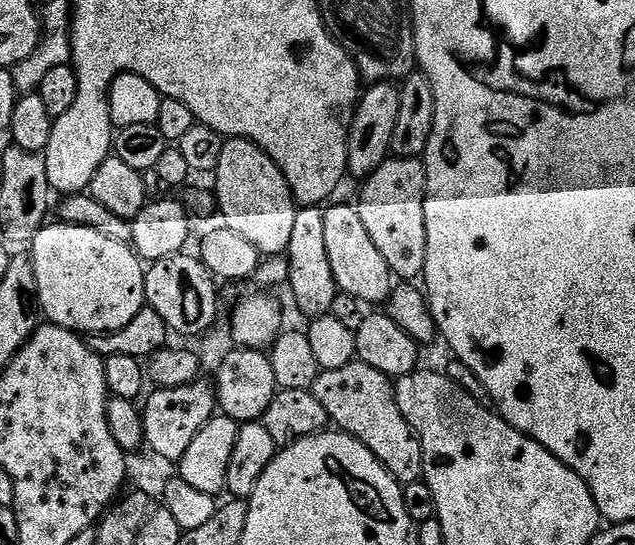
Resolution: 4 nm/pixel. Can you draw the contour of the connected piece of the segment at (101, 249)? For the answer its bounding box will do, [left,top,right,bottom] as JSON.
[29,223,147,335]

